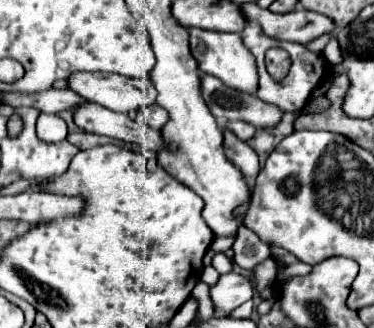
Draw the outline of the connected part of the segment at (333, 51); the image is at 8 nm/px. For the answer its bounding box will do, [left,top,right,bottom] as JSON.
[323,39,341,65]

